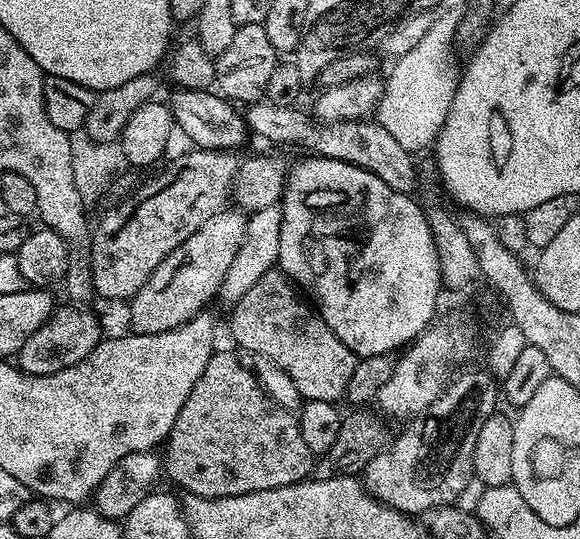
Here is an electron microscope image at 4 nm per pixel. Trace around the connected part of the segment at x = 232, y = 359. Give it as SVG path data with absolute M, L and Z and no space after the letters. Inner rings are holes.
M220 350L213 353L206 369L202 369L202 377L194 381L194 389L190 389L190 397L186 397L186 405L182 405L182 413L178 413L163 448L163 474L168 474L178 486L185 487L183 490L187 494L213 499L258 493L262 489L294 485L313 474L314 456L306 441L302 441L299 418L272 400L260 387L252 368L236 355Z

